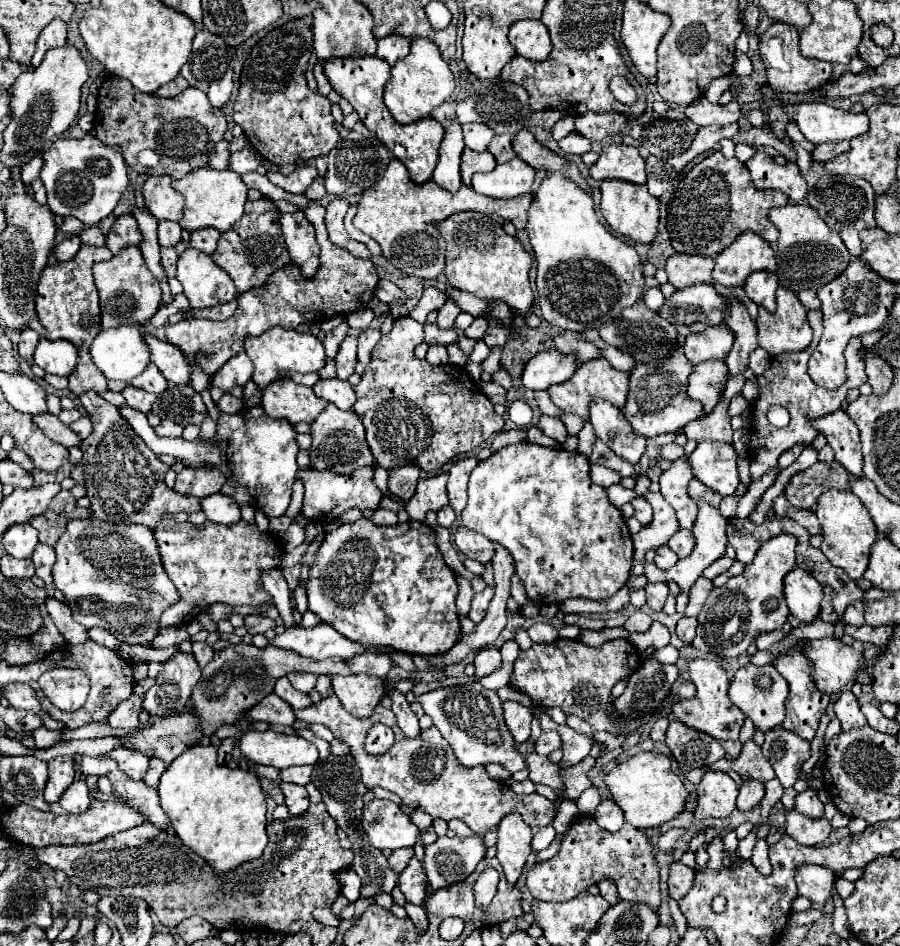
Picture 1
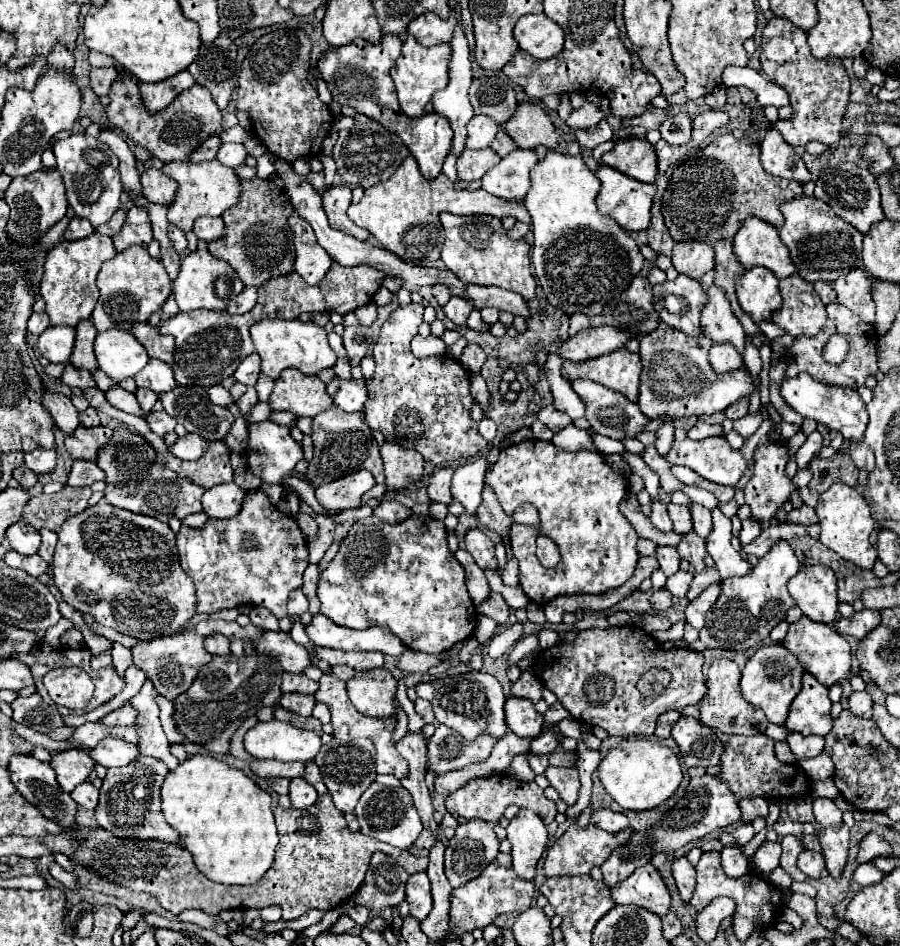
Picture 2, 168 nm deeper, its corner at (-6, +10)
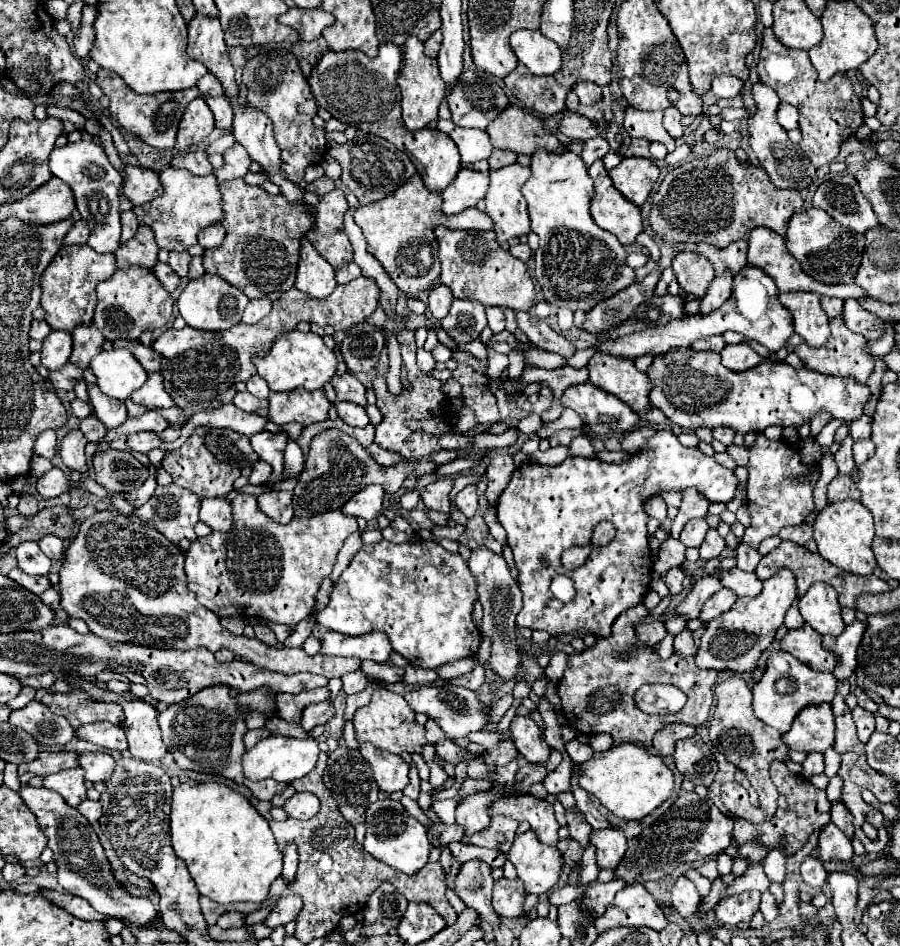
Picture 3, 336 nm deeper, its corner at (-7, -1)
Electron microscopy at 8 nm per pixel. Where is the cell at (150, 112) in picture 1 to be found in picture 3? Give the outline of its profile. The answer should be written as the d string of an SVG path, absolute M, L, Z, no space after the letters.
M203 97L193 99L185 113L183 119L179 123L179 131L177 131L177 139L175 139L175 149L177 151L185 151L195 143L201 143L211 131L215 129L213 125L213 113L209 109L209 105L205 103Z

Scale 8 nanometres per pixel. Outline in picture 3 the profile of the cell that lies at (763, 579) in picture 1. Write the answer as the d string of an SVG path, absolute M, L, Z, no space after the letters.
M779 569L773 577L763 581L763 591L757 597L739 597L735 605L707 623L701 643L695 653L695 663L707 669L731 669L737 673L753 671L761 653L775 641L775 633L783 627L787 609L797 599L795 575L791 569Z

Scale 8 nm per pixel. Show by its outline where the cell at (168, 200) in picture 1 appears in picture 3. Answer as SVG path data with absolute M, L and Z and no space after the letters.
M125 163L125 169L127 169L127 177L123 181L121 191L133 205L143 205L143 203L149 203L155 197L163 195L161 181L153 171L135 167L131 163Z

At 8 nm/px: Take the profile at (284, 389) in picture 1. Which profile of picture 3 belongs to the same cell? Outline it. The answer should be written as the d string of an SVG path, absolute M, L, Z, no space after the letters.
M303 387L295 391L271 393L269 395L269 421L277 425L285 423L301 423L311 425L325 421L329 415L331 403L325 397L325 391L307 391Z

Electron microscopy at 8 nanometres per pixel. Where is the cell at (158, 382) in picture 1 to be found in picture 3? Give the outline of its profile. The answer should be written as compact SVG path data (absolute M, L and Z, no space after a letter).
M151 373L151 375L147 377L147 381L143 383L143 387L137 389L137 391L131 395L131 399L133 399L135 403L145 405L147 409L161 409L161 407L173 407L173 405L175 405L173 399L171 399L171 395L169 395L169 393L165 391L165 387L163 387L163 377L161 377L161 373Z

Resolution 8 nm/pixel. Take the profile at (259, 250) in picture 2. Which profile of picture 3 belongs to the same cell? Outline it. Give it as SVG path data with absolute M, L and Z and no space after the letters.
M243 179L223 181L219 193L225 211L221 225L227 235L223 245L205 251L205 271L225 277L225 281L241 289L249 299L279 299L295 283L299 239L311 229L311 219L301 205L291 205L283 195L271 197L265 189L251 187Z

